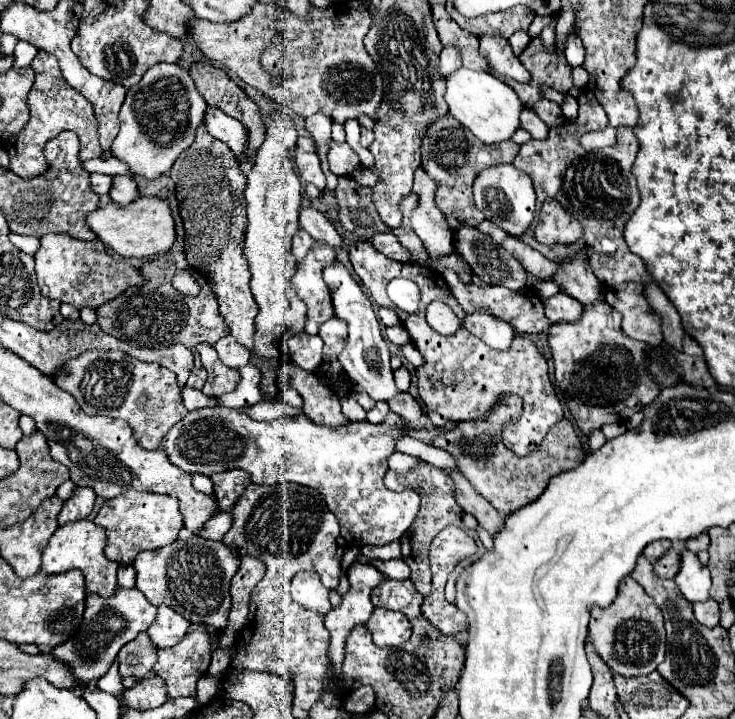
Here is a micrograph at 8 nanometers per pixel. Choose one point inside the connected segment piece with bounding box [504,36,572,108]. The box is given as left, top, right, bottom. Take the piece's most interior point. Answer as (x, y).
(549, 68)

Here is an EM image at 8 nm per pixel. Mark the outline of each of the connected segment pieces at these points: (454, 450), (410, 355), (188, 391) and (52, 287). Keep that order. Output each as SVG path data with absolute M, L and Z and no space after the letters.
M504 394L494 404L494 408L486 412L486 416L478 420L462 422L454 430L446 432L444 436L436 436L436 440L432 442L434 446L454 456L458 468L470 480L476 492L480 492L504 516L510 516L516 510L524 508L526 504L534 502L544 492L552 476L574 470L586 458L586 450L568 418L556 422L536 450L532 450L526 456L516 456L502 442L504 426L516 420L518 420L518 396Z
M407 343L406 346L402 346L402 358L406 358L414 368L420 368L424 364L424 358L422 354L414 348L414 344Z
M182 388L180 392L182 396L182 404L186 406L186 410L198 410L198 408L212 408L212 406L218 406L216 404L216 398L210 398L210 396L204 396L200 390L194 390L194 388Z
M46 234L42 246L36 252L36 278L42 296L54 298L76 308L98 308L128 288L144 286L146 280L138 268L130 266L124 258L114 258L100 240L82 242L68 234Z

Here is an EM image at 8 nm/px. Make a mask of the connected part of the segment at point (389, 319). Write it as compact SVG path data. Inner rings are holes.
M386 307L379 309L378 317L385 326L393 326L400 322L396 312Z

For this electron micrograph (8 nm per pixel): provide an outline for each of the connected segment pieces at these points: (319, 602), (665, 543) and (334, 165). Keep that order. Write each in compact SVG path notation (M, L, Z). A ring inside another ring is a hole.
M312 570L298 572L292 580L292 598L300 606L326 614L330 612L330 600L328 600L328 588L320 582L320 576Z
M656 540L656 542L652 542L652 544L648 544L646 548L644 548L644 556L648 558L648 560L658 560L668 548L672 546L672 542L670 540Z
M332 142L332 148L328 152L328 162L330 162L332 172L336 172L338 176L350 174L352 170L356 170L360 166L358 154L350 146L336 144L336 142Z

